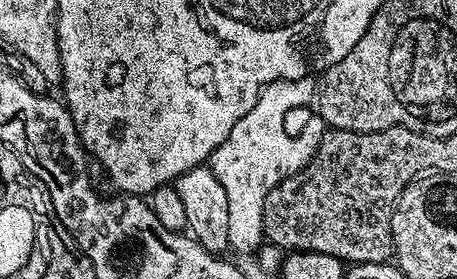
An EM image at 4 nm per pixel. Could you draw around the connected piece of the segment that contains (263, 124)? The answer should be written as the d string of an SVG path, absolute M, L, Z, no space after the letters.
M312 76L300 77L298 81L276 81L271 83L259 95L255 107L239 119L235 127L231 127L231 138L237 139L240 133L253 121L253 137L261 141L257 149L248 149L241 145L238 149L229 149L228 144L220 145L213 152L211 168L214 177L223 183L223 213L227 218L229 243L241 253L256 254L266 240L265 236L265 200L267 195L283 179L299 173L315 155L319 143L324 139L327 126L324 118L314 115L310 121L301 121L297 125L297 133L289 130L289 121L297 117L300 109L316 102L319 97L318 82Z

